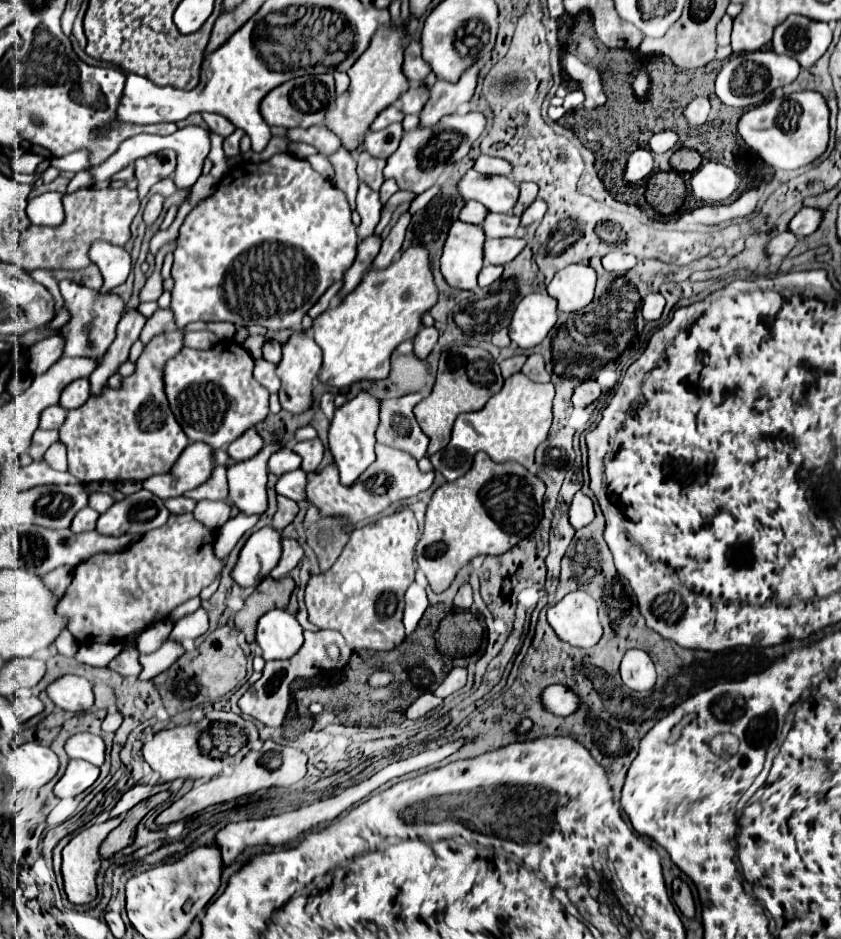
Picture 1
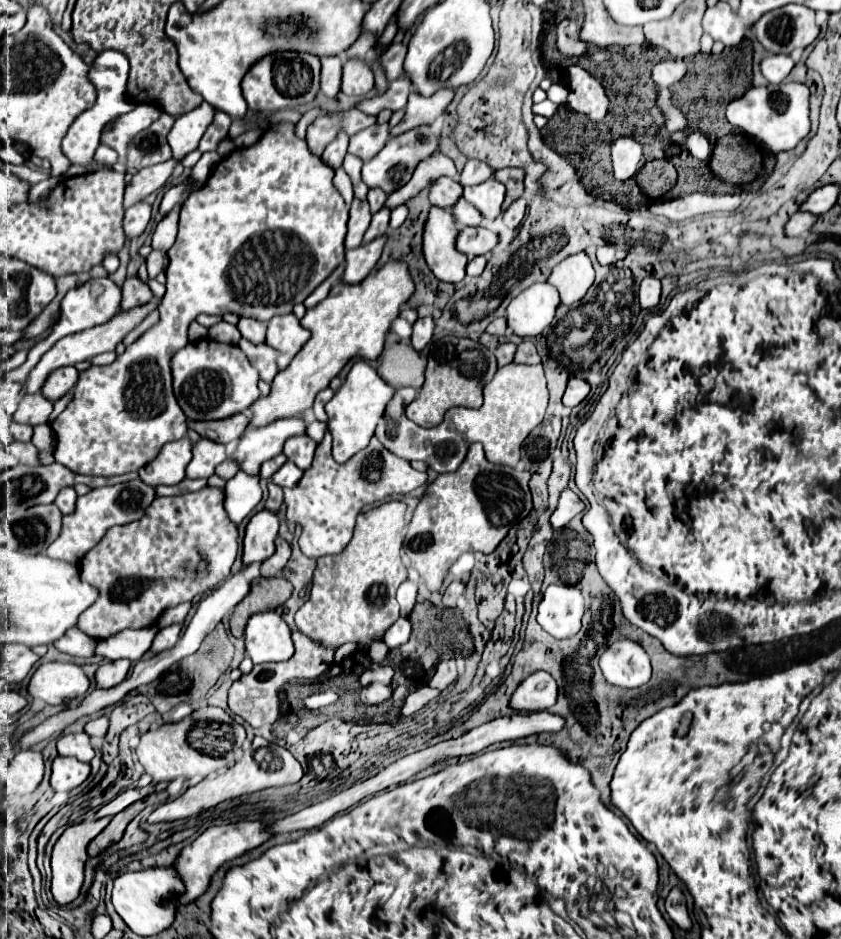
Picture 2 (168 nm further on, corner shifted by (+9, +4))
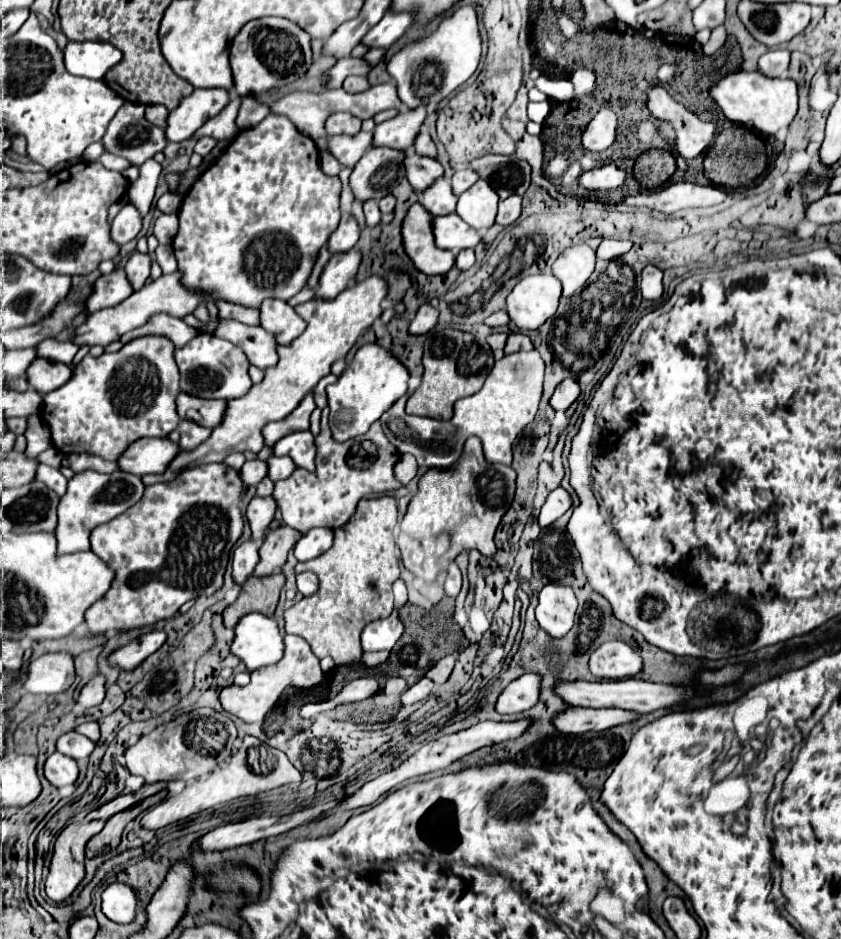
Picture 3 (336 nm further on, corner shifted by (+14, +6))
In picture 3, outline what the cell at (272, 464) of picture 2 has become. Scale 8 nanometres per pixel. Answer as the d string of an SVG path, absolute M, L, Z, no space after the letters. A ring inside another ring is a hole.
M246 461L240 469L240 479L248 485L248 487L254 487L258 485L262 479L266 477L266 463L264 461Z

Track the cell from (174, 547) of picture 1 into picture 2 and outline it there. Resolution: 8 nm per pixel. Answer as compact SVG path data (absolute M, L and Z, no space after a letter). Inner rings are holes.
M203 487L197 493L183 493L177 497L157 497L147 515L139 521L111 527L105 537L81 559L79 577L99 591L97 601L85 609L77 627L101 641L123 629L141 629L157 623L167 607L191 601L195 595L205 595L219 587L227 577L237 557L237 527L227 519L223 509L223 489Z

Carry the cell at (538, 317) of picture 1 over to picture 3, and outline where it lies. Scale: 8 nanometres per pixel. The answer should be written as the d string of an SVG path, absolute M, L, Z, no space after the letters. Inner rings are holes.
M530 275L522 279L506 301L506 311L518 329L538 329L558 309L562 285L546 283L546 275Z

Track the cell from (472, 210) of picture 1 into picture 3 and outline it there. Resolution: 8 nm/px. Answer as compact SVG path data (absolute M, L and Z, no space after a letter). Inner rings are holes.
M414 151L406 153L406 179L414 187L414 191L424 191L444 173L444 167L436 159L426 159Z

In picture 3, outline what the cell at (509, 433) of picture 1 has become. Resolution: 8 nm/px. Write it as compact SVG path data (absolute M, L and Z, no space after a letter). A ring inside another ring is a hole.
M536 349L518 351L504 355L496 361L492 373L488 375L484 387L464 399L458 399L454 405L454 417L450 421L418 417L404 413L404 397L398 399L382 417L382 427L390 443L400 453L412 453L422 467L440 467L446 469L458 461L464 441L470 435L478 435L484 445L484 457L490 463L512 463L512 443L518 433L534 419L538 403L542 397L544 381L544 361Z

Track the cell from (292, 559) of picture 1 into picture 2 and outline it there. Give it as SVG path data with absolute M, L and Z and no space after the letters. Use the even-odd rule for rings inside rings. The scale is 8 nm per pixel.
M279 537L275 541L275 547L277 547L275 553L267 561L261 563L261 575L263 577L275 577L277 573L281 573L283 567L287 565L289 557L291 557L291 547L289 547L289 543L285 539Z

